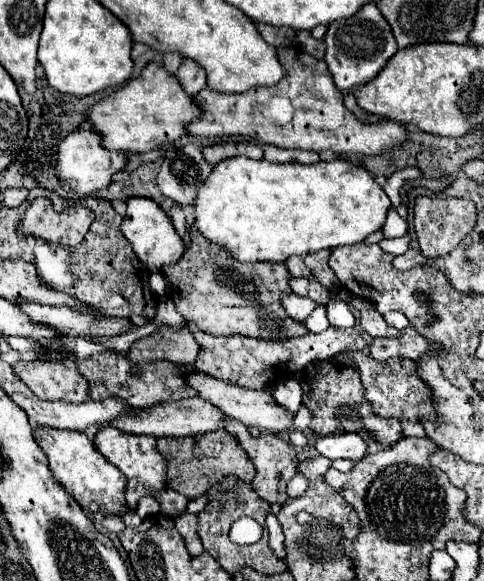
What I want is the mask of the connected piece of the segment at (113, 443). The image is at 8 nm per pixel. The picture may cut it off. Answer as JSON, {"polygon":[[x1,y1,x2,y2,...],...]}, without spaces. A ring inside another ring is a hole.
{"polygon":[[104,426,94,436,94,448,110,462,114,464,124,476,126,476,126,512,136,510,138,500,144,496,152,496,154,492,160,492,166,488,166,460,156,450,156,438,154,436,138,436,120,432,114,426]]}

